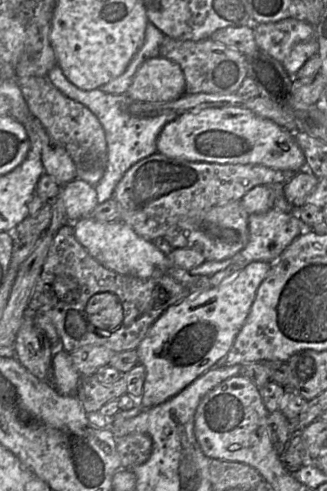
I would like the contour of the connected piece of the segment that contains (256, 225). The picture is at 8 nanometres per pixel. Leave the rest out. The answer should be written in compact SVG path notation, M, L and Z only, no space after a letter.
M271 208L264 213L251 214L248 220L249 238L247 245L230 259L222 261L205 260L201 265L187 271L190 275L202 275L210 277L218 271L225 268L231 268L239 272L249 263L254 261L263 261L273 264L280 257L285 248L297 237L304 235L311 230L310 226L305 224L299 218L291 213L282 212L276 208Z

